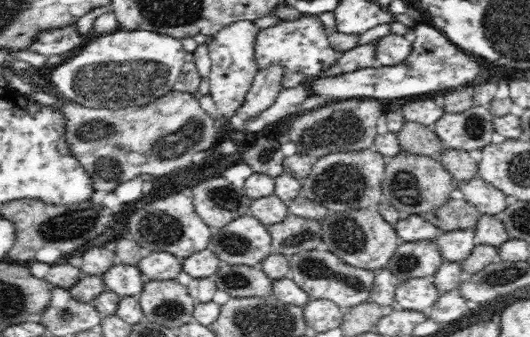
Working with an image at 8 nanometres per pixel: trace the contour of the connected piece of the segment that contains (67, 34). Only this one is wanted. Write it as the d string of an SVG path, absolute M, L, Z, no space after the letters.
M76 23L63 28L52 28L39 33L39 36L25 50L49 57L65 55L86 45L84 35L78 31Z

